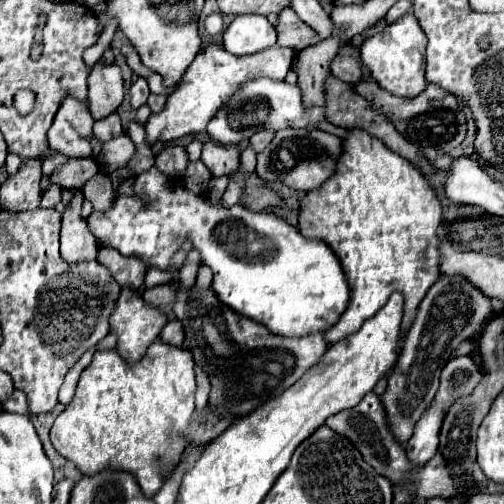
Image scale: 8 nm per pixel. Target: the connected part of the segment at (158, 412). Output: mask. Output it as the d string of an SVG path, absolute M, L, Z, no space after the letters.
M154 340L146 352L146 356L136 364L136 366L128 366L118 354L116 350L108 350L108 352L96 352L90 366L80 374L80 380L78 380L78 386L76 386L76 394L72 398L72 402L66 406L66 410L56 418L52 430L50 430L50 440L54 444L54 448L70 462L76 464L76 468L84 474L84 476L94 476L102 470L124 470L124 472L130 472L132 476L136 476L142 492L146 498L154 498L154 494L162 488L164 480L166 480L166 474L180 462L186 446L190 444L188 440L188 430L190 430L190 424L192 424L192 414L194 414L194 394L196 394L196 378L194 378L194 362L192 362L192 354L188 354L188 350L184 348L176 348L176 346L168 346L164 344L162 340Z

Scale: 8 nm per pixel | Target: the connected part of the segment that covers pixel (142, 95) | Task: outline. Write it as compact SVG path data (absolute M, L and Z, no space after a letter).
M140 76L140 78L138 78L134 84L132 84L132 88L130 88L132 106L134 106L134 108L140 108L140 106L146 102L148 94L150 94L150 90L148 90L148 80Z

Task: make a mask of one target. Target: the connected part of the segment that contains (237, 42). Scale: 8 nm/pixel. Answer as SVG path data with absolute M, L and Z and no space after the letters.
M240 14L224 32L224 48L236 56L256 54L272 44L276 44L276 30L260 14Z

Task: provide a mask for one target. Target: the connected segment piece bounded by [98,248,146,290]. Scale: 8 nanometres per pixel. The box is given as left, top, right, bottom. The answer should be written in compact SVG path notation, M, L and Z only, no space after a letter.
M104 248L98 252L98 262L110 270L110 274L114 276L114 280L120 284L120 288L130 288L130 290L138 290L144 282L144 274L146 268L142 262L138 262L136 258L124 258L120 256L116 250Z

